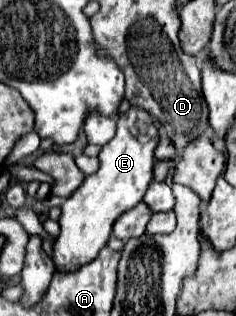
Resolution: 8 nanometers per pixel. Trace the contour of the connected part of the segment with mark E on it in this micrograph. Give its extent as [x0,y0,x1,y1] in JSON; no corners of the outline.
[54,106,160,270]

